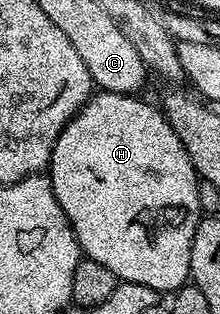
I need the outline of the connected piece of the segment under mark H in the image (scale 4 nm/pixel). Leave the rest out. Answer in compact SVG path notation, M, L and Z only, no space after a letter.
M94 91L89 101L69 119L67 126L63 126L59 138L53 143L47 175L55 190L55 198L77 236L77 244L88 259L99 262L99 266L107 266L107 270L111 270L111 274L115 274L118 281L139 282L139 286L151 286L151 290L159 294L172 294L190 279L191 242L195 238L197 224L203 218L201 192L197 189L199 177L187 150L183 150L183 142L179 142L179 134L175 134L175 130L171 130L166 122L164 112L156 103L148 104L147 101L140 100L141 98L140 95L124 92Z

